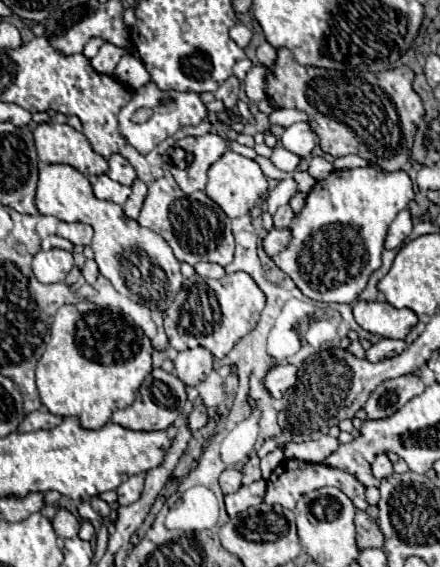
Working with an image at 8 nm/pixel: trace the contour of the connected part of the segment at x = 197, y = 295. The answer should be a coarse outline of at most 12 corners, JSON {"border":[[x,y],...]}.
{"border":[[247,273],[193,275],[165,313],[183,331],[223,359],[265,307]]}

